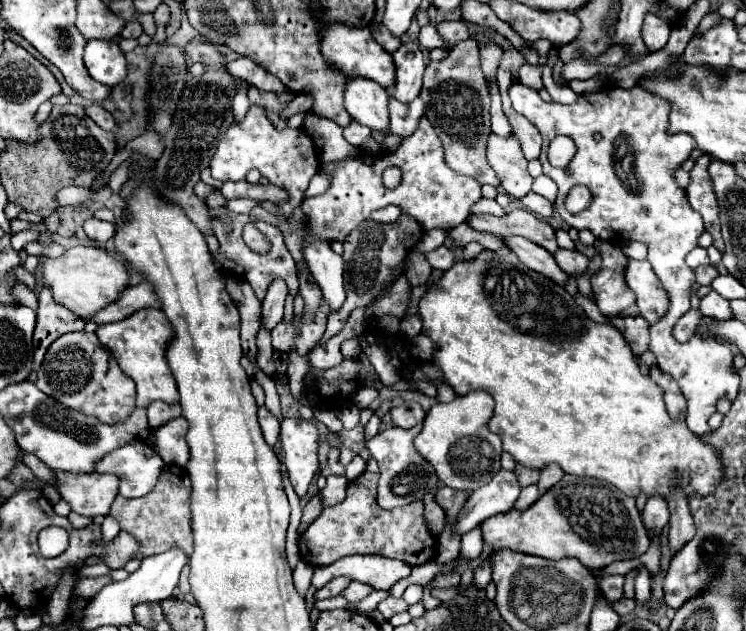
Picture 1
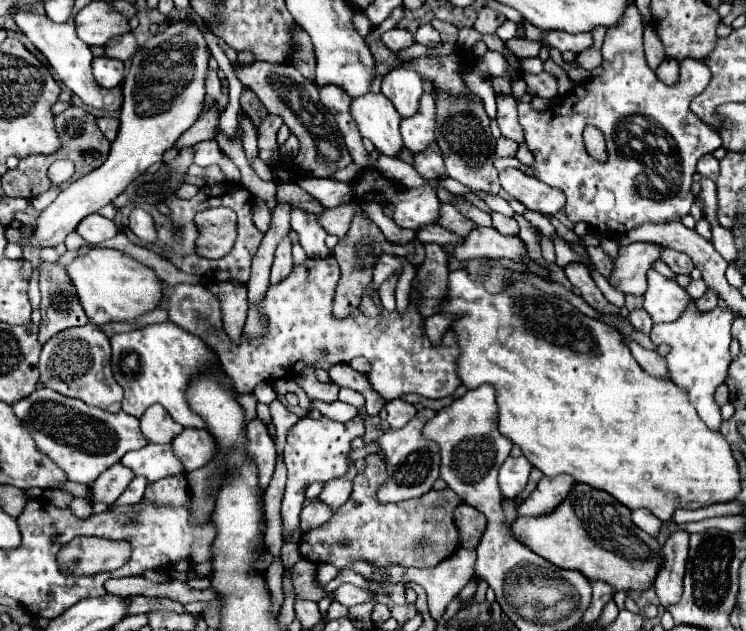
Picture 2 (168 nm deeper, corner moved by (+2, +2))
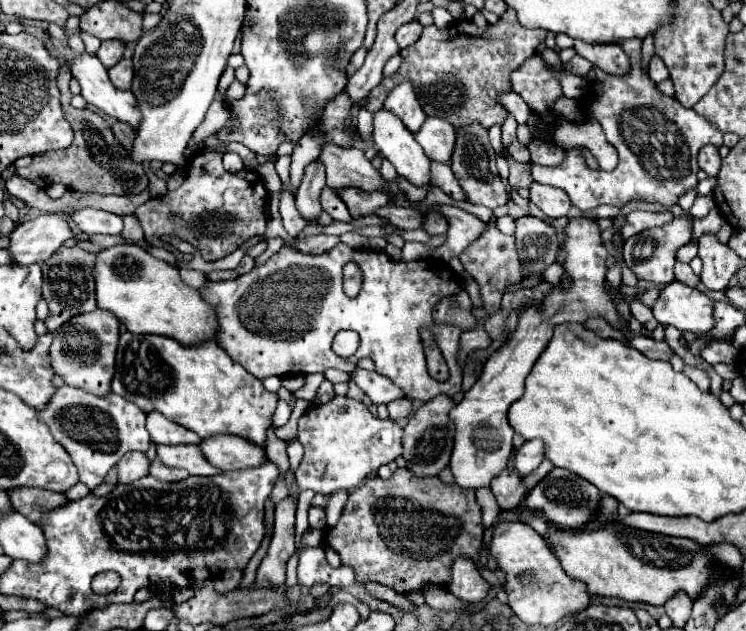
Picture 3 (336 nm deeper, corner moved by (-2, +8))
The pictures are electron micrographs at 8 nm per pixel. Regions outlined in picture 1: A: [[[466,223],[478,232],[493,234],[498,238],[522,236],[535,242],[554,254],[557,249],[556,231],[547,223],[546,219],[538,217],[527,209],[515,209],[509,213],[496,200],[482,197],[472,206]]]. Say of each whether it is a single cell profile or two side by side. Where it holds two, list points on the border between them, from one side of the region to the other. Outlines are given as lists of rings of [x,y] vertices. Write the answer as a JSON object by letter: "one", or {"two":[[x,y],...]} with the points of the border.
{"A":{"two":[[471,213],[489,214],[506,215]]}}

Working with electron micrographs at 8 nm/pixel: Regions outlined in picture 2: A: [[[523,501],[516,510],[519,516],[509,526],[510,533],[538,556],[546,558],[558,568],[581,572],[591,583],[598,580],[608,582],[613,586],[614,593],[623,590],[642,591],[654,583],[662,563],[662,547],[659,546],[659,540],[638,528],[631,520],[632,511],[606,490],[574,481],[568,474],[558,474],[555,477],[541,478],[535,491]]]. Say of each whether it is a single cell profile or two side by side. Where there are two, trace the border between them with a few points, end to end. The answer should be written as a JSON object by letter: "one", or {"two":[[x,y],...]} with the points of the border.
{"A":{"two":[[575,481],[554,508],[538,515],[519,516]]}}

